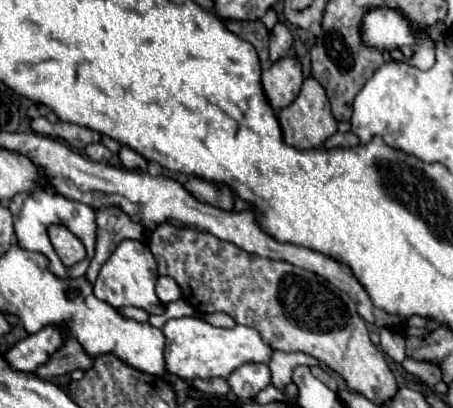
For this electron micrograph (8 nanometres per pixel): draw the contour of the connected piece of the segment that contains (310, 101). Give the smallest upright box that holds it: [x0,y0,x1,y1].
[277,76,337,150]

